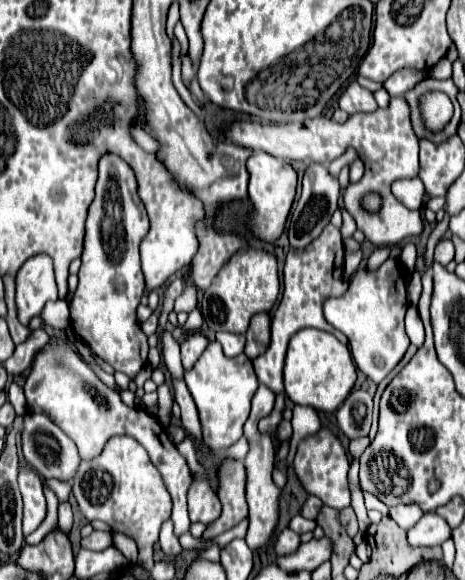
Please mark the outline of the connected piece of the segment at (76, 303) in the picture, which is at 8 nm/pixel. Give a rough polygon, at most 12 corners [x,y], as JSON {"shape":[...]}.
{"shape":[[98,164],[70,322],[114,370],[148,362],[148,226],[134,172]]}

